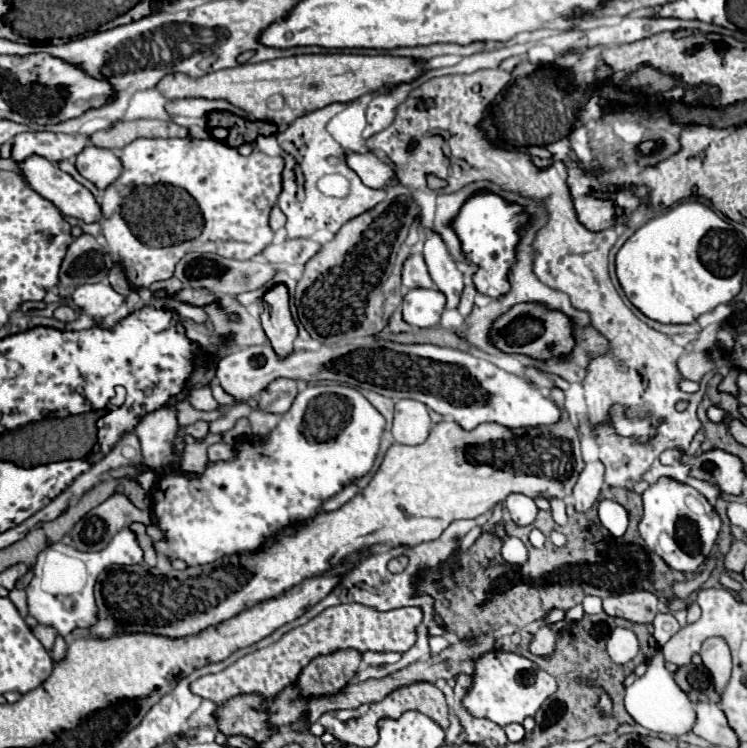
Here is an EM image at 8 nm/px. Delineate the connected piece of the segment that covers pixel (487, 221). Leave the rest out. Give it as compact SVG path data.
M475 195L459 211L453 227L461 239L463 251L471 263L479 269L473 275L473 283L479 293L489 297L501 297L509 291L507 271L515 261L515 245L519 241L519 227L527 223L527 215L521 213L521 207L505 203L499 195Z

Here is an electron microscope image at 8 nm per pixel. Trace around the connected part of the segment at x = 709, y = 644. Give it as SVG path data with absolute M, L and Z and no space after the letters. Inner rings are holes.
M719 637L707 639L703 643L703 649L701 649L701 659L703 659L705 669L713 677L715 691L721 693L731 677L731 655L729 655L727 643Z

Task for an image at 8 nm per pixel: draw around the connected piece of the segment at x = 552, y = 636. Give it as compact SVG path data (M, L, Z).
M543 625L535 635L533 635L533 641L529 645L529 651L533 655L539 655L539 657L549 657L549 653L553 653L555 645L557 645L557 633L553 629L549 629L547 625Z

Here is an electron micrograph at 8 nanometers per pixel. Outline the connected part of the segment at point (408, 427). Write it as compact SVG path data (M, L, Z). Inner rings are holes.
M399 399L395 403L395 419L391 435L397 443L419 445L431 431L431 419L427 405L413 399Z

